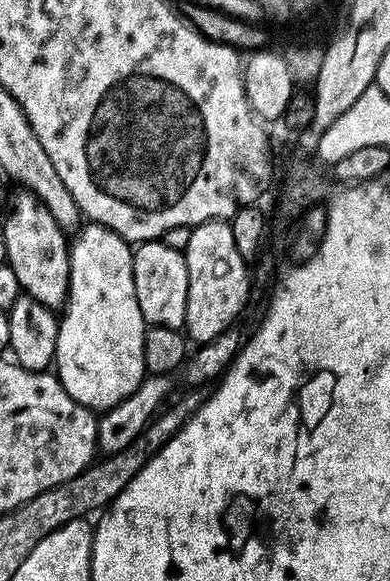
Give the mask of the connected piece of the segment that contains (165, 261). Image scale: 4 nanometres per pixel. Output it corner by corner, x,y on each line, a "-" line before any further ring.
160,239
141,242
134,249
132,275
136,279
136,300
140,302
140,315
144,315
147,326
159,325
181,330
186,324
186,312
188,311
188,263
185,252
168,247

